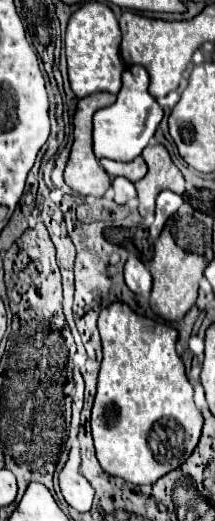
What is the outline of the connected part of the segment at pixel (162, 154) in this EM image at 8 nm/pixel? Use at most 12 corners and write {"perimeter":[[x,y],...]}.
{"perimeter":[[163,144],[141,154],[149,166],[135,182],[139,214],[151,220],[161,190],[185,192],[185,178]]}

